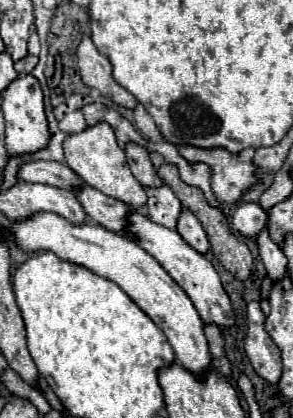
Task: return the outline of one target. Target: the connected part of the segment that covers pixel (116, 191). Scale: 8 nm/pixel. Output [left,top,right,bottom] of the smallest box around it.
[64,122,146,208]

